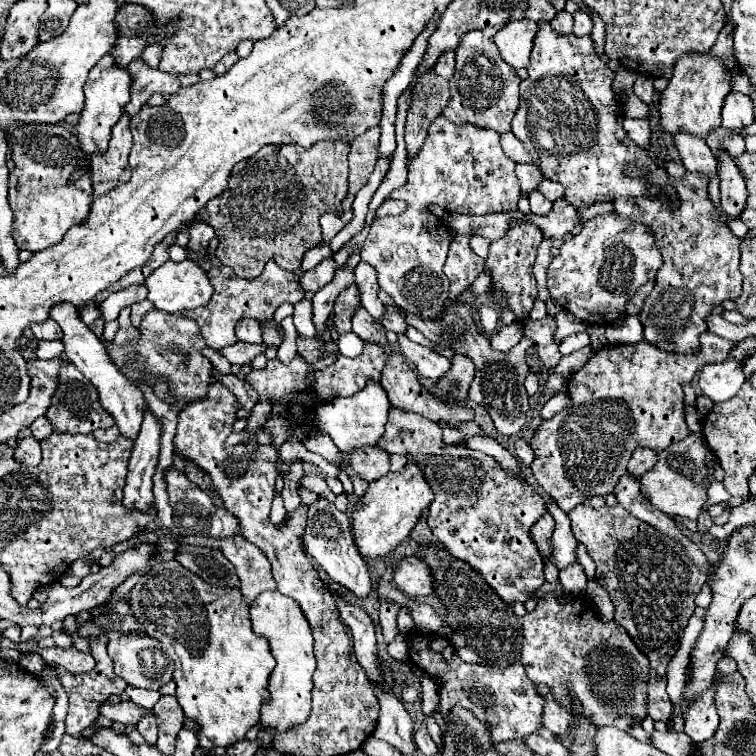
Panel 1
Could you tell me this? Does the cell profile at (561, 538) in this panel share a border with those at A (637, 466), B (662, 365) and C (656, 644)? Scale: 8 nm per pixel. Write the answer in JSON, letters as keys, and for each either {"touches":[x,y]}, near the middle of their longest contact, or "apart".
{"A":"apart","B":{"touches":[559,507]},"C":{"touches":[571,528]}}

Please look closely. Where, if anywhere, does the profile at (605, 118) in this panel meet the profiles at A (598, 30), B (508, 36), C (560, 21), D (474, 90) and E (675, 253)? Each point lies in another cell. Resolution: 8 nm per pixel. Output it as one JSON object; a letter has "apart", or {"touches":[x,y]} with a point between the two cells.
{"A":{"touches":[594,46]},"B":{"touches":[533,44]},"C":{"touches":[558,34]},"D":{"touches":[518,105]},"E":{"touches":[675,193]}}

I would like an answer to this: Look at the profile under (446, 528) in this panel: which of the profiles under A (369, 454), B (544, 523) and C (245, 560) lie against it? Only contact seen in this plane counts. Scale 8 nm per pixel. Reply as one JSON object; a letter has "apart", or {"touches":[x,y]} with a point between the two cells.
{"A":{"touches":[383,449]},"B":{"touches":[533,540]},"C":"apart"}

